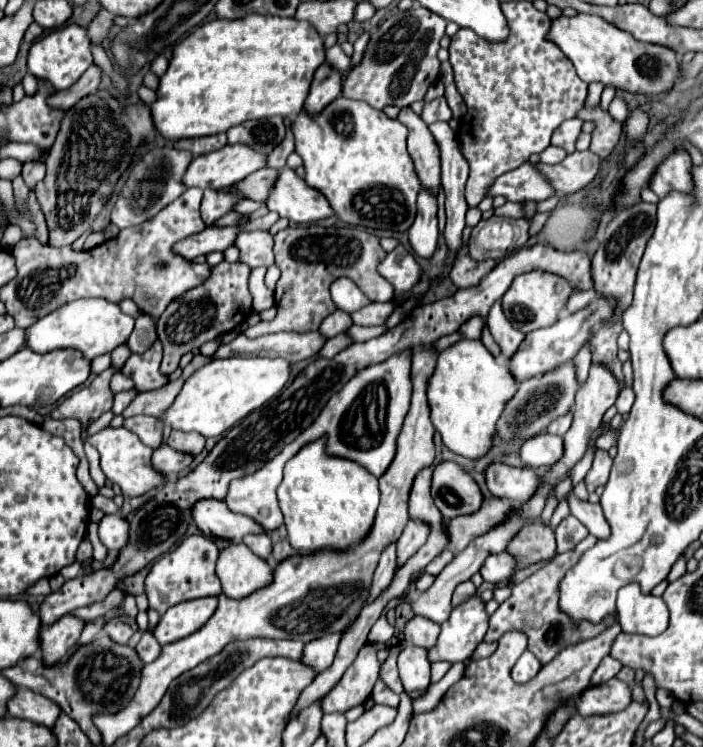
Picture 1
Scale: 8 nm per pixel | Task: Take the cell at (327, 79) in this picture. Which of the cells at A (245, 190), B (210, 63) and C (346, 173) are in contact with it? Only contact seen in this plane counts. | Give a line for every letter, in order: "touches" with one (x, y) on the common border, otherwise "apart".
A: apart
B: touches (311, 84)
C: touches (322, 109)

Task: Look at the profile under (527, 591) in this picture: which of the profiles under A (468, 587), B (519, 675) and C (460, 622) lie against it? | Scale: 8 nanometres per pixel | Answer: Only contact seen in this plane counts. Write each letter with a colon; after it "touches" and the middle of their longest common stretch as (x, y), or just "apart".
A: apart
B: touches (534, 656)
C: touches (487, 627)

